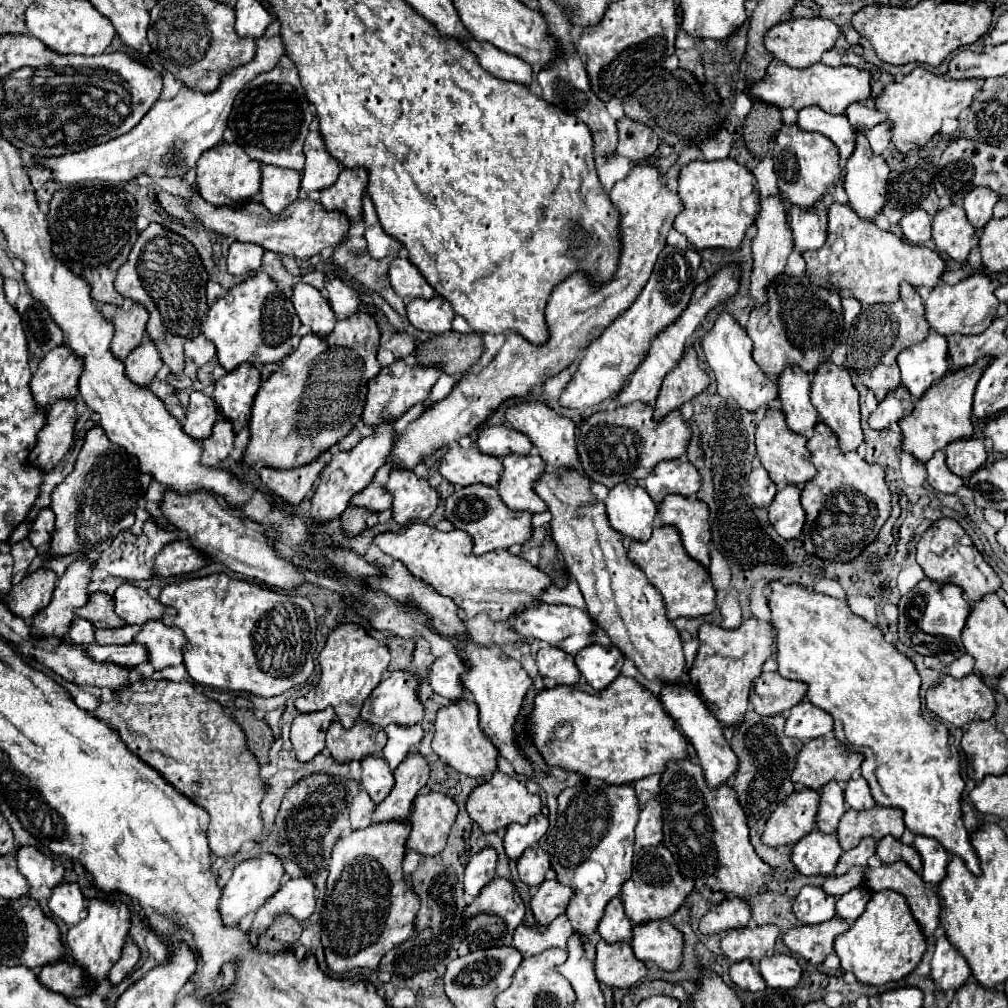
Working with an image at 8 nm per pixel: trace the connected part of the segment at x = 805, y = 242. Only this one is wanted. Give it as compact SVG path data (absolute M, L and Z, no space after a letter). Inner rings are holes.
M823 198L819 204L815 204L815 208L811 208L811 212L803 212L803 208L789 208L789 226L793 230L793 248L803 254L807 250L819 250L825 244L827 238L827 210L829 210L831 200Z

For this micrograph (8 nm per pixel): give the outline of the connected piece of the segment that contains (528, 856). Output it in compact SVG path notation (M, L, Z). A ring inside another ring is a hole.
M539 846L527 848L527 852L523 852L523 856L517 860L519 878L527 886L539 886L545 880L545 874L549 868L551 868L549 854L545 850L541 850Z

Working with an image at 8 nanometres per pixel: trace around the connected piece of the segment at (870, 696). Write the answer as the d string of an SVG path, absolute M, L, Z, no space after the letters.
M773 582L771 588L773 592L769 598L769 608L771 624L777 628L779 674L789 680L807 682L809 702L819 706L821 710L827 710L833 716L835 738L865 756L861 772L873 792L875 802L879 806L893 806L903 810L905 826L913 834L917 834L913 846L923 858L923 880L939 886L947 876L949 854L963 858L971 874L979 876L979 858L971 846L971 836L963 824L961 812L961 794L965 790L965 782L961 778L961 756L959 752L951 752L947 728L933 726L921 716L921 678L913 662L893 644L887 644L877 628L855 616L843 600L817 592L807 592L799 584L783 586L779 582Z

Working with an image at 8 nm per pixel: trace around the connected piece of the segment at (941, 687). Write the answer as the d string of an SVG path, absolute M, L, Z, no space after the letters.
M969 674L969 676L961 678L961 680L955 680L951 676L943 676L937 686L927 690L925 700L927 700L927 708L933 714L937 714L941 720L951 722L957 728L969 724L971 720L989 720L993 716L993 712L995 712L993 692L985 686L985 682L977 674Z

